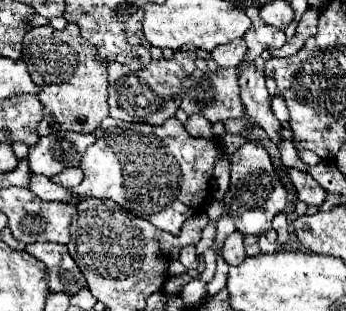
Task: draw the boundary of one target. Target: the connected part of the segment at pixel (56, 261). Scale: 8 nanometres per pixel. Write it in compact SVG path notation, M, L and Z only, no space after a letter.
M30 243L26 251L40 259L48 269L48 291L50 293L70 293L76 295L78 291L86 289L86 279L82 279L82 271L68 253L66 245L58 243Z

